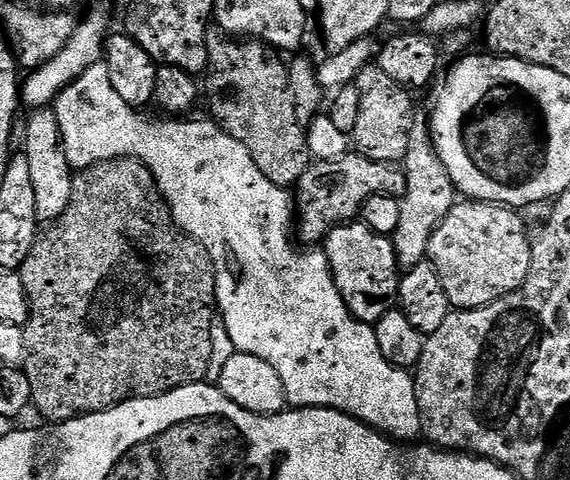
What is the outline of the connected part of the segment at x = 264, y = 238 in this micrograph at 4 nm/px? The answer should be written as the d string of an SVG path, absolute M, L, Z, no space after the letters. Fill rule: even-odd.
M103 65L97 66L94 71L95 75L96 79L92 79L93 77L76 79L58 96L54 104L68 164L73 169L83 169L92 167L95 163L105 163L111 159L130 158L138 159L148 166L154 181L158 185L158 189L164 194L164 199L172 210L172 216L176 224L187 235L197 239L206 249L206 253L210 253L210 257L214 261L216 266L216 305L218 313L226 321L227 332L230 333L230 340L236 346L237 352L242 355L249 355L250 357L262 357L262 361L268 362L278 372L278 377L282 377L284 392L287 393L288 403L293 408L328 407L332 411L341 411L358 421L362 421L366 426L380 431L393 441L419 440L422 432L420 429L420 414L418 413L418 393L416 392L416 381L413 372L403 367L390 365L390 361L386 361L386 357L382 357L382 349L378 349L378 337L376 336L375 326L358 321L350 313L346 301L342 301L342 293L338 293L338 289L334 285L332 270L328 267L328 258L324 255L323 250L304 249L304 252L299 255L292 248L292 239L294 243L293 196L285 188L274 185L274 181L270 181L266 177L266 173L262 173L262 169L258 169L258 165L254 165L254 157L250 157L246 145L242 145L242 141L234 141L234 137L230 137L220 127L217 127L215 122L205 118L206 120L196 119L193 123L172 121L174 123L168 124L164 119L143 119L140 116L143 114L137 108L130 106L126 101L122 101L122 97L118 97L118 93L114 90L114 85L110 81L110 73L107 67Z

